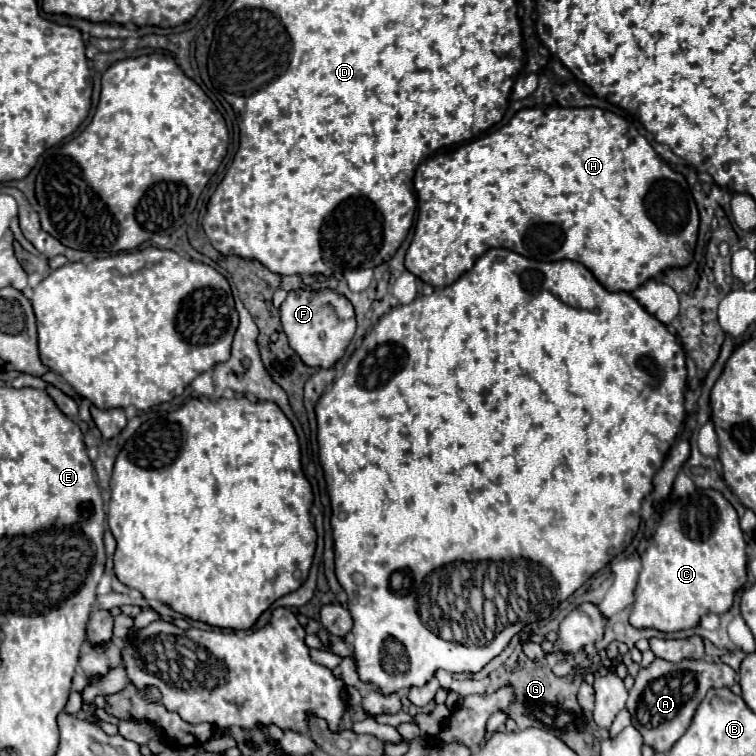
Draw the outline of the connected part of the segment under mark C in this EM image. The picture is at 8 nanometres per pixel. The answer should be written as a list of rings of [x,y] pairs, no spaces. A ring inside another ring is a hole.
[[[715,489],[697,491],[689,499],[679,499],[673,507],[661,517],[653,539],[647,545],[647,551],[641,557],[643,569],[639,573],[635,603],[629,617],[633,627],[657,629],[663,633],[675,633],[699,625],[699,619],[705,613],[725,613],[731,609],[735,591],[747,581],[747,555],[743,531],[739,527],[739,517],[731,503]]]

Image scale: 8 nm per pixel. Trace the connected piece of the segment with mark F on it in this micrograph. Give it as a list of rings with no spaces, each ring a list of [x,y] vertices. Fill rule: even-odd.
[[[333,289],[323,291],[291,291],[281,305],[283,331],[289,337],[289,347],[309,367],[331,369],[345,353],[355,333],[355,313],[347,297]],[[323,335],[323,339],[321,339]]]

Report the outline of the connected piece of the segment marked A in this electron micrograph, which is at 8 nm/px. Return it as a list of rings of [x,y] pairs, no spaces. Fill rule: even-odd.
[[[655,659],[649,667],[639,669],[635,685],[629,691],[627,711],[631,713],[631,725],[643,735],[645,745],[649,745],[655,753],[667,753],[687,731],[691,717],[697,705],[703,701],[705,693],[711,687],[729,687],[733,683],[737,683],[737,673],[723,663],[709,663],[703,659],[683,659],[679,663],[669,663]],[[725,673],[731,673],[731,683],[723,677]]]

